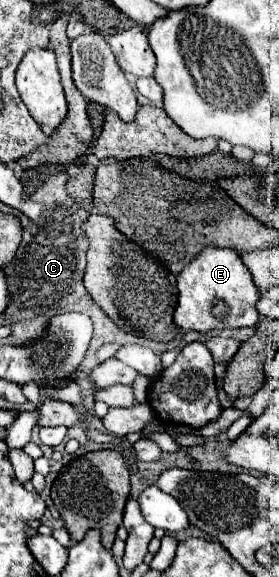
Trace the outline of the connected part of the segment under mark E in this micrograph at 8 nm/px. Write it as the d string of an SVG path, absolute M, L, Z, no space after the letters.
M203 248L179 274L177 274L177 308L173 314L175 326L181 330L195 330L195 332L209 332L209 330L223 330L223 328L245 328L255 326L259 318L259 310L255 308L259 300L259 290L251 280L247 266L241 262L241 256L229 248Z

